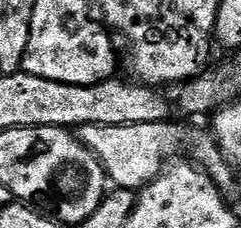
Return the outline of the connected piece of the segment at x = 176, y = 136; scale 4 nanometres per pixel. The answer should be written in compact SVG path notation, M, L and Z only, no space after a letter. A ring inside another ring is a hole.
M174 121L144 123L143 125L87 125L80 128L82 145L100 161L108 182L114 188L136 192L145 187L164 169L166 163L176 160L186 147L193 156L194 164L209 169L215 155L215 140L212 130L189 131Z

